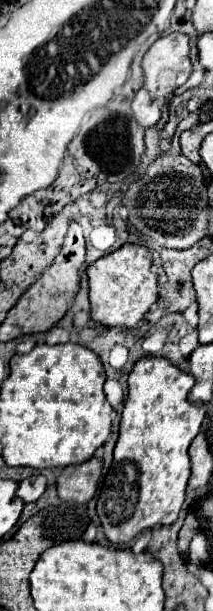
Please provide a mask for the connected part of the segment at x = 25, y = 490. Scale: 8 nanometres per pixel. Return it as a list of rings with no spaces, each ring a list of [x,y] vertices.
[[[33,475],[33,477],[27,477],[19,483],[19,489],[17,489],[17,495],[25,501],[25,503],[33,503],[37,501],[43,491],[47,489],[47,481],[43,475]]]

